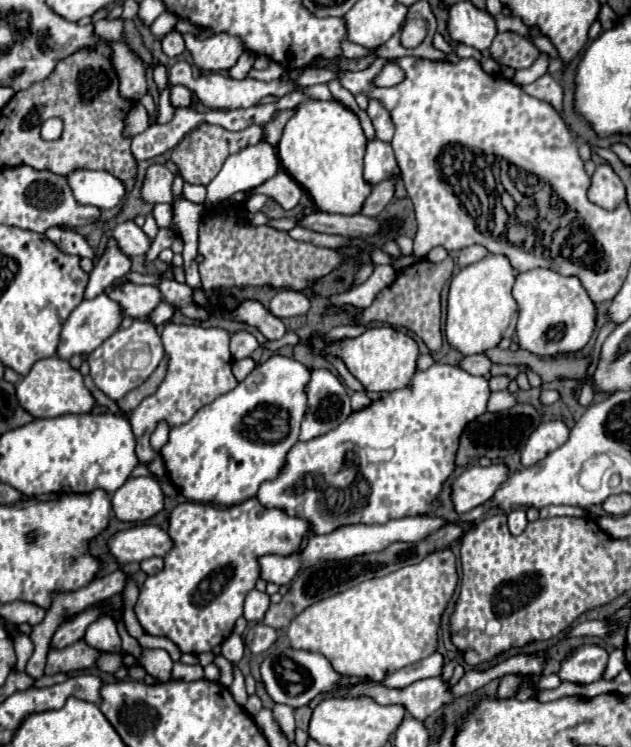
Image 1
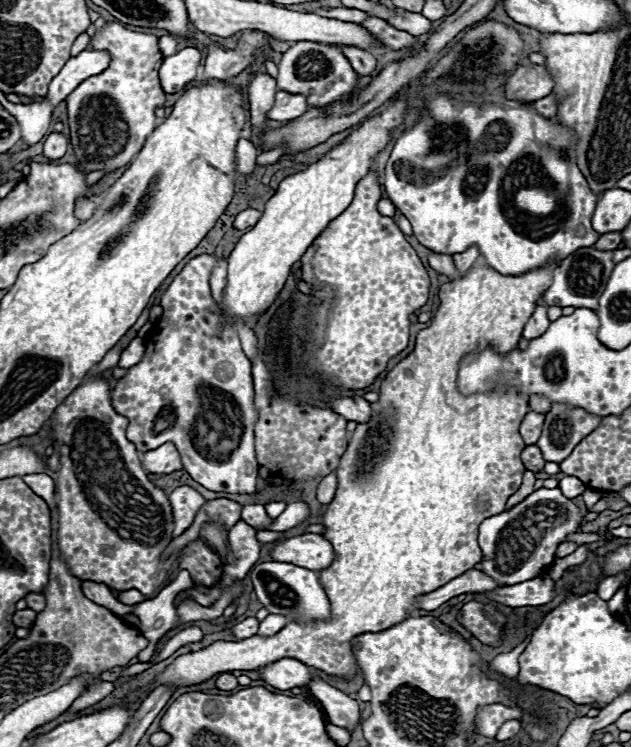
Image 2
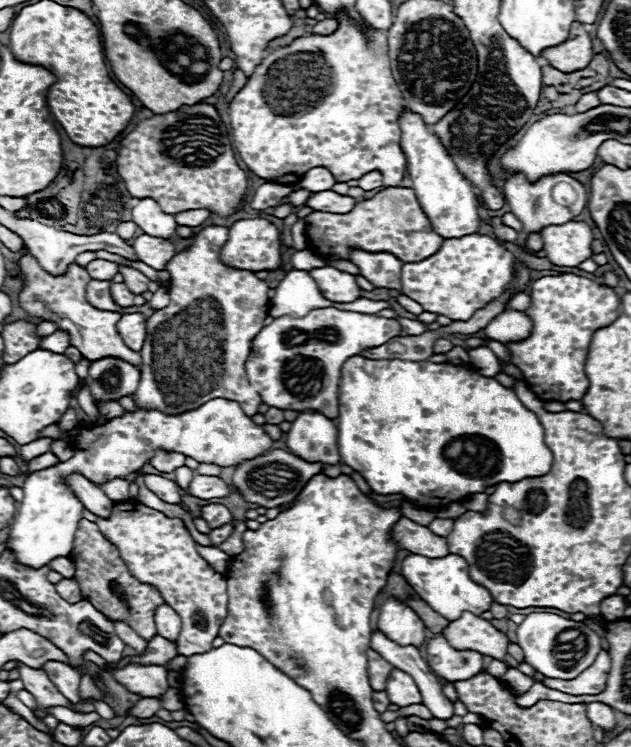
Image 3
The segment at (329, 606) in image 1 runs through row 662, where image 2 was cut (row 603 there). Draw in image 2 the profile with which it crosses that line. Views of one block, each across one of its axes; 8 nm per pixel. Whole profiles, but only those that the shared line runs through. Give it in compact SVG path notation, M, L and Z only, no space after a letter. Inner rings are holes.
M556 264L532 270L524 276L502 276L492 268L476 266L458 280L444 284L438 292L440 306L434 314L430 328L420 330L416 336L416 348L408 358L398 362L380 386L380 400L372 404L372 422L358 424L348 450L340 458L338 492L328 504L324 514L324 538L328 538L336 550L332 566L320 572L320 582L332 604L332 620L316 624L290 622L274 636L252 636L238 642L218 640L204 650L178 656L164 668L148 686L128 692L122 704L140 704L156 686L192 686L210 680L214 674L234 670L258 670L282 658L296 658L324 670L326 674L352 678L360 670L356 668L350 652L350 640L364 632L380 632L396 622L408 618L408 604L420 594L428 594L458 578L466 570L474 568L482 560L478 550L478 526L484 518L500 514L506 500L520 488L524 464L520 460L526 448L518 434L518 426L524 414L530 410L528 400L512 390L500 394L472 394L462 396L456 386L458 362L468 350L494 344L496 350L514 350L522 336L528 314L538 306L540 296L552 282L552 270Z

